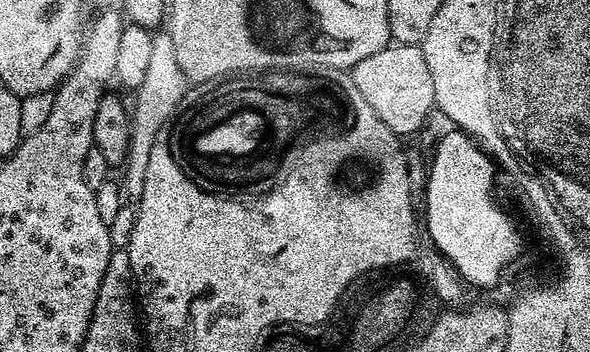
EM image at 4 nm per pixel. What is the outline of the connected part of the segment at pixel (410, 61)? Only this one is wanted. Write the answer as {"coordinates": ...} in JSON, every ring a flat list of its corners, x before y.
{"coordinates":[[390,43,383,51,375,51,375,55,367,55,359,63,355,63,351,70,355,88,367,99,371,111,391,127,402,139,408,138,408,133,420,134,425,127,429,114,434,112,437,100,435,99,435,83,431,80,431,71,427,68,427,59,423,55,420,45,398,45]]}

